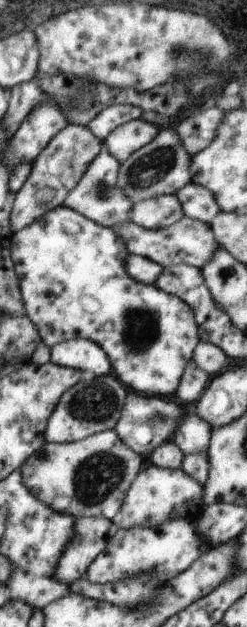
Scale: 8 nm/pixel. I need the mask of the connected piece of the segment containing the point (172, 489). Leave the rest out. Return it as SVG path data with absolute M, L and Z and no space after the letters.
M149 465L139 471L119 513L111 521L117 529L135 529L135 527L155 529L175 517L191 519L191 517L197 517L205 505L203 493L205 493L205 489L201 487L201 483L197 483L197 479L189 477L181 469L173 471L173 469L161 469L161 467Z

